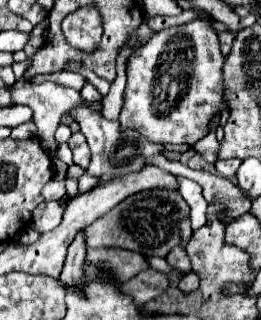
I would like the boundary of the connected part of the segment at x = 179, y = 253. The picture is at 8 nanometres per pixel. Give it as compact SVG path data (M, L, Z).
M175 246L175 248L169 252L167 262L169 262L169 264L171 264L171 266L177 270L177 272L181 272L181 274L191 272L191 264L189 264L187 252L185 252L183 248L179 248L179 246Z

